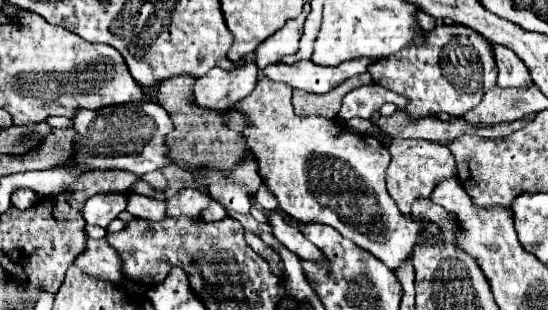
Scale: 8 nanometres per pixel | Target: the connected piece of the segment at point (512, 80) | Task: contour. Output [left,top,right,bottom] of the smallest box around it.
[492,45,532,87]

